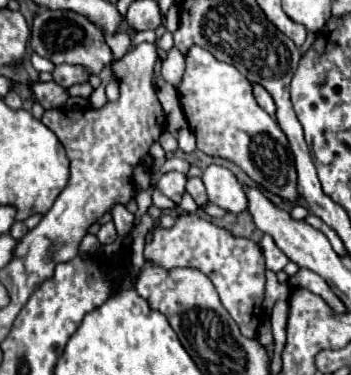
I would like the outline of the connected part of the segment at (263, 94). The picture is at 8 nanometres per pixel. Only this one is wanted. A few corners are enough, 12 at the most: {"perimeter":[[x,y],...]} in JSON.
{"perimeter":[[253,85],[253,95],[259,107],[275,117],[275,103],[267,89]]}

